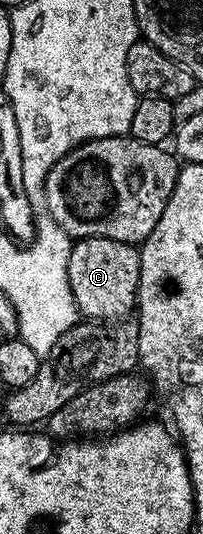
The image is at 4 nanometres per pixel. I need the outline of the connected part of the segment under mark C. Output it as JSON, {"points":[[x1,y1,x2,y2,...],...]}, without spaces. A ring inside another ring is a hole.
{"points":[[80,238,69,256,69,288,73,288,80,315,87,320,123,320,136,309,139,292,139,250,132,243,108,238]]}

